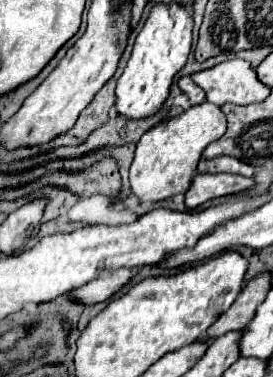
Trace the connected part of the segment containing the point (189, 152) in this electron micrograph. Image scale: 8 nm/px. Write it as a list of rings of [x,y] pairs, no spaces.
[[[201,102],[197,106],[191,106],[187,112],[175,116],[175,118],[169,118],[161,124],[157,124],[155,128],[151,128],[149,132],[145,132],[137,144],[137,152],[135,152],[135,160],[131,164],[131,174],[129,174],[129,180],[131,180],[131,190],[133,194],[141,200],[141,202],[161,202],[161,200],[167,200],[175,194],[183,194],[189,190],[191,186],[191,180],[193,180],[193,174],[197,170],[197,164],[201,160],[201,154],[203,150],[213,142],[213,140],[219,140],[227,130],[227,120],[225,120],[225,114],[221,112],[219,106],[211,104],[211,102]]]

